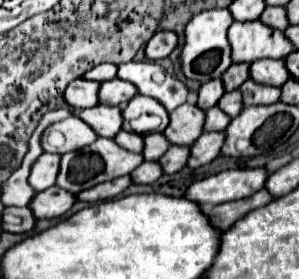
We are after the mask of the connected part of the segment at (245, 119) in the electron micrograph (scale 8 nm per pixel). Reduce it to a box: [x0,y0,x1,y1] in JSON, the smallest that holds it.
[221,103,283,157]

